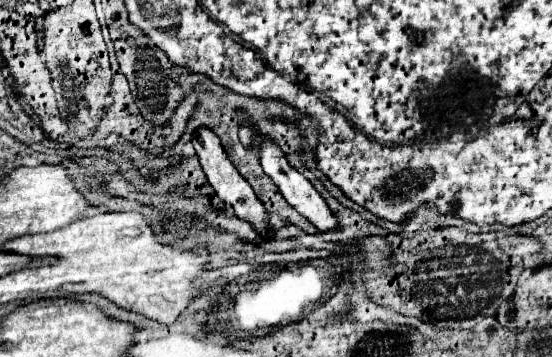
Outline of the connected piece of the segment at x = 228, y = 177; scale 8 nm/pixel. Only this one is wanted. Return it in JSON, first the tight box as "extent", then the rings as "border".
{"extent":[191,126,269,234],"border":[[[201,126],[201,128],[193,134],[191,142],[193,142],[193,146],[195,146],[195,152],[197,152],[197,158],[199,158],[199,162],[201,162],[201,168],[203,168],[203,172],[205,172],[209,184],[211,184],[213,190],[217,192],[217,196],[219,196],[223,202],[231,204],[231,206],[235,208],[235,214],[237,214],[239,218],[251,222],[259,234],[265,234],[267,228],[269,228],[269,216],[267,216],[263,204],[257,200],[253,188],[247,184],[247,180],[235,170],[235,166],[233,166],[231,160],[227,158],[225,150],[223,150],[223,146],[221,146],[221,142],[219,142],[219,136],[217,136],[211,128]]]}

